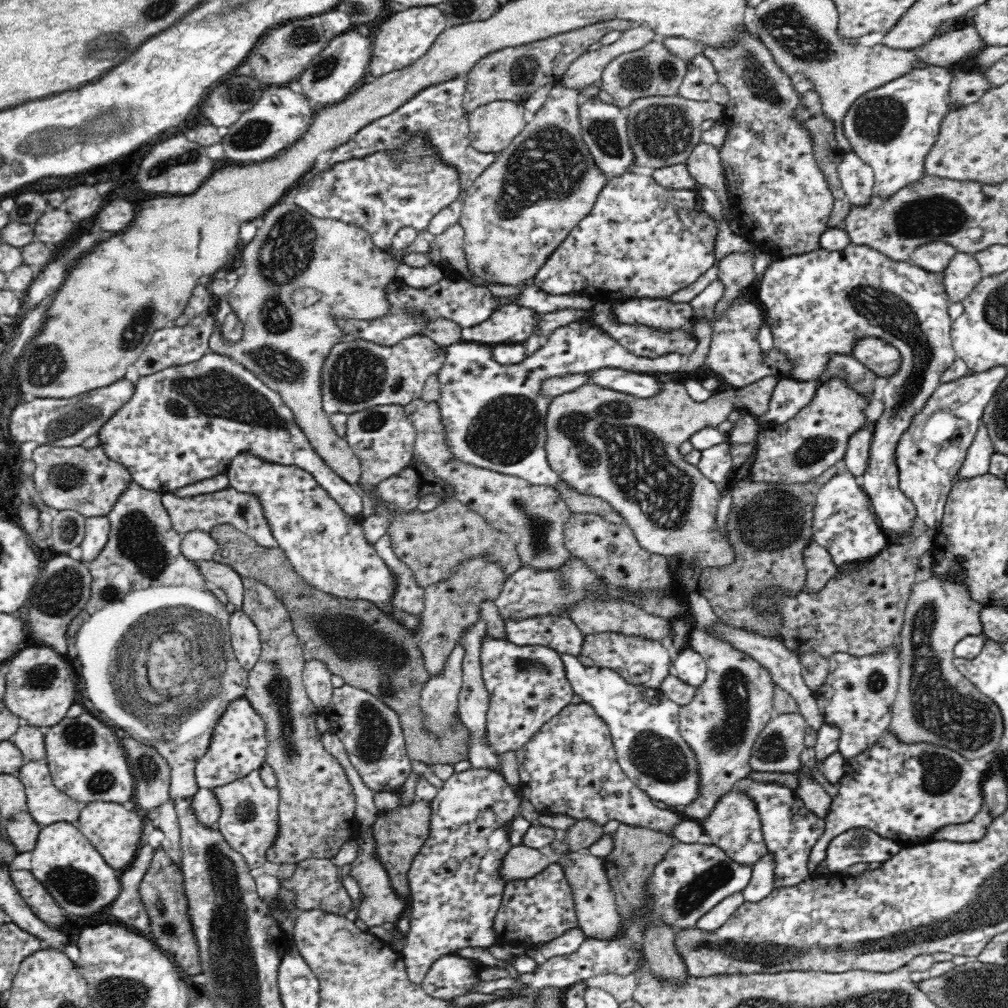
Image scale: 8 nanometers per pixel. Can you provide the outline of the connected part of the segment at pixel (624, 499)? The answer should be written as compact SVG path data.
M772 376L757 380L752 384L743 386L742 388L732 388L721 393L716 391L712 397L704 402L694 402L692 398L688 396L686 387L682 383L676 381L661 383L661 391L654 395L652 398L636 398L636 396L630 396L630 394L624 394L624 392L616 392L608 387L598 386L596 384L585 384L580 386L572 392L561 394L560 396L553 397L550 406L548 407L546 417L546 428L547 428L547 441L546 441L546 452L548 463L552 470L558 474L559 479L568 483L568 485L576 490L579 494L588 496L594 496L604 499L612 509L623 519L623 523L632 529L634 537L638 541L638 544L646 549L649 553L666 557L675 564L676 577L681 582L682 588L689 591L689 593L698 592L698 582L702 578L701 574L704 569L723 567L724 565L731 565L736 558L733 544L729 541L729 536L726 528L720 530L718 527L718 506L719 500L724 493L724 490L719 488L714 482L711 482L708 478L705 478L698 470L697 466L693 466L688 462L685 462L680 455L679 445L685 440L688 440L695 432L702 430L706 427L717 427L718 424L727 420L728 415L732 411L741 410L748 412L756 417L764 414L769 407L769 402L774 390L774 387L780 382Z

